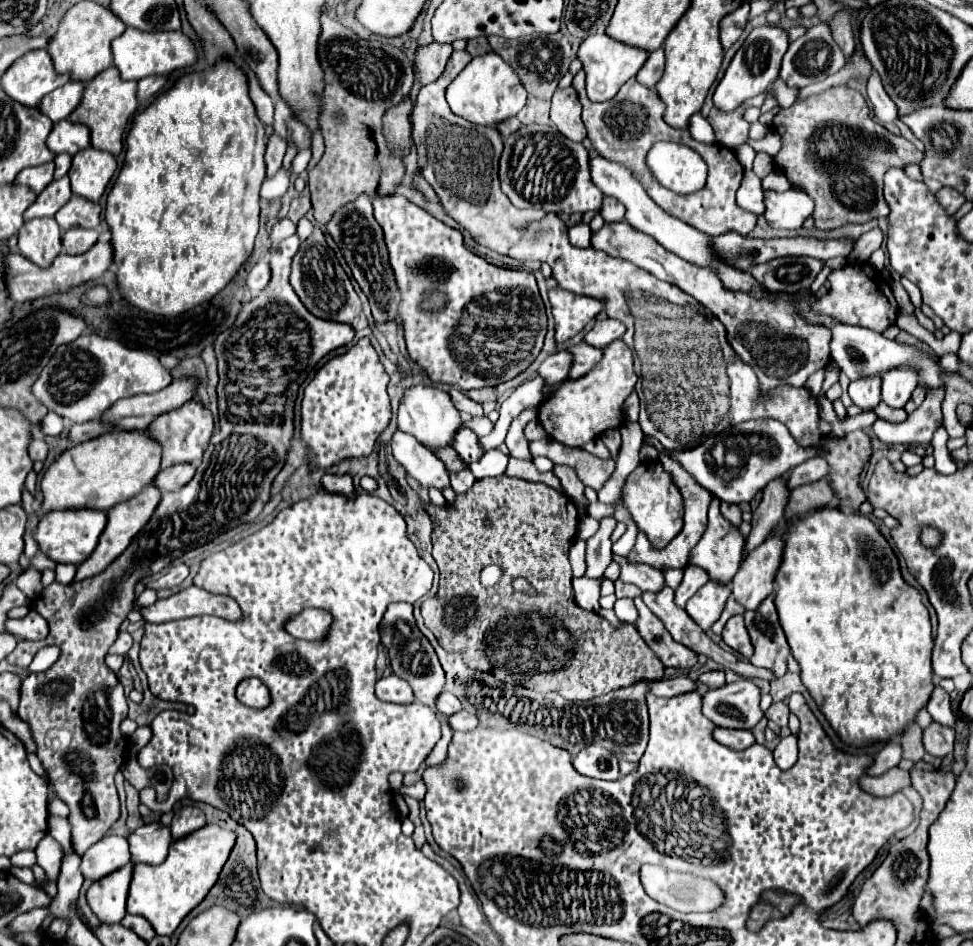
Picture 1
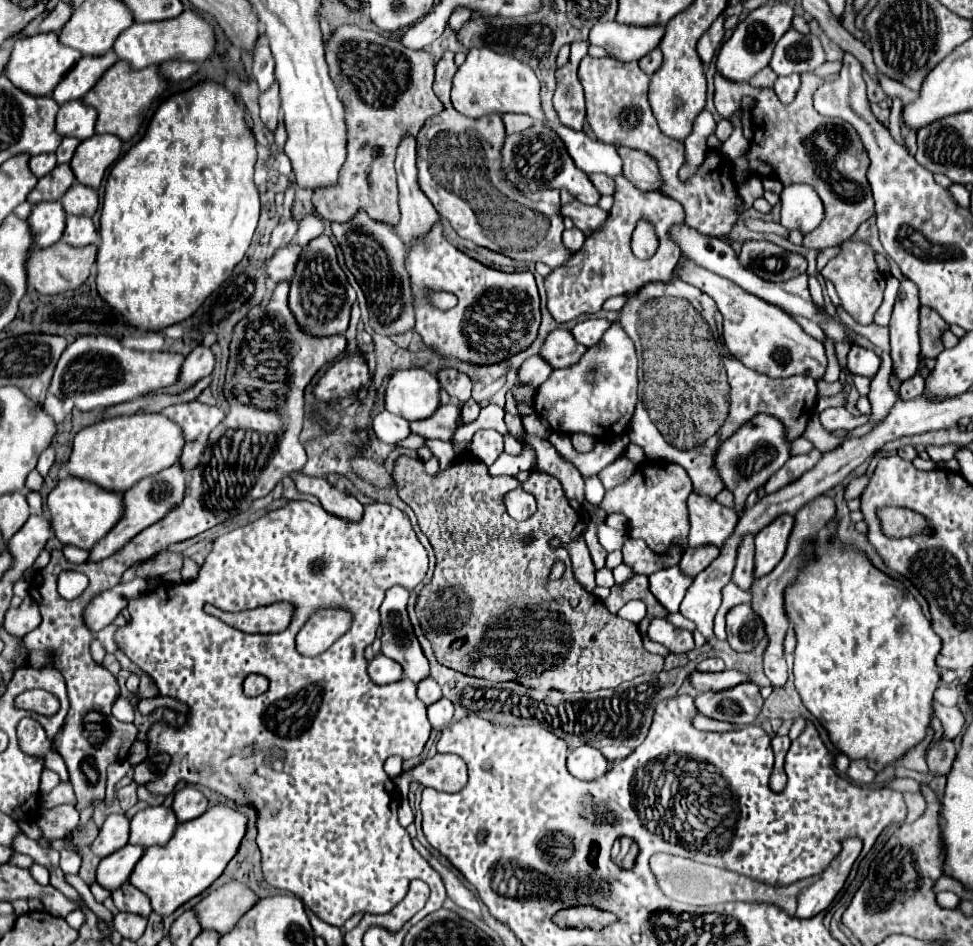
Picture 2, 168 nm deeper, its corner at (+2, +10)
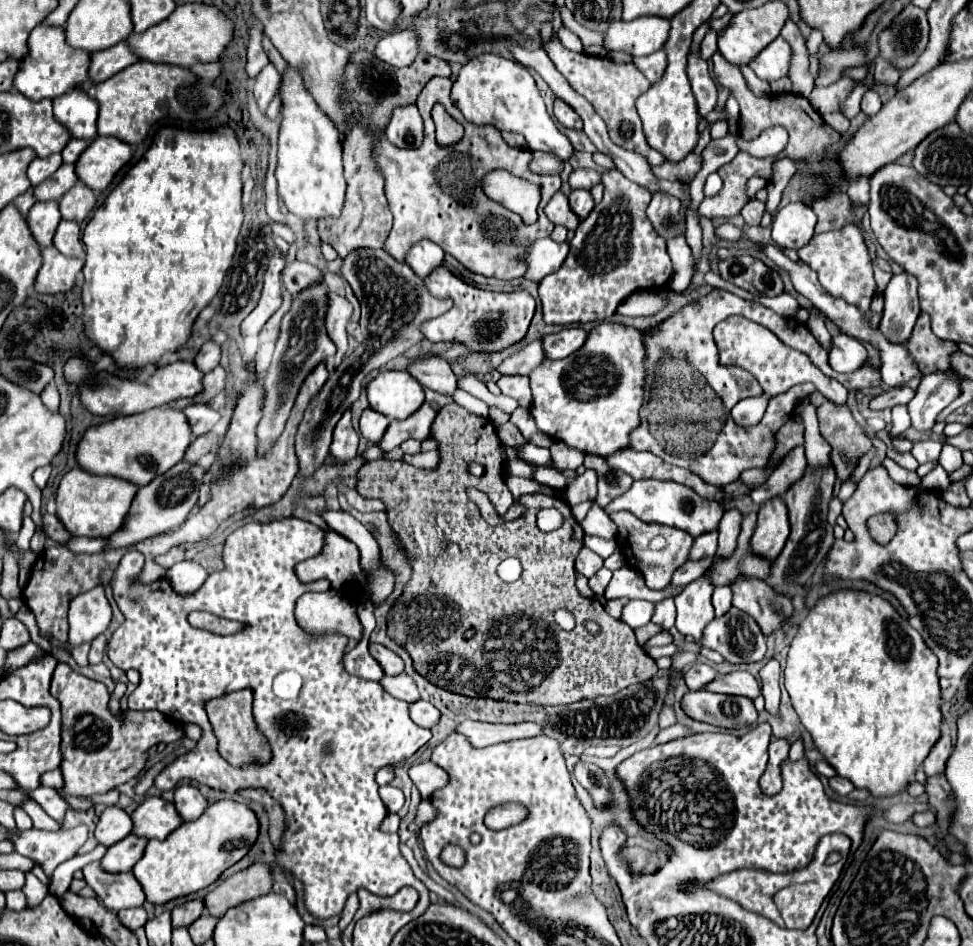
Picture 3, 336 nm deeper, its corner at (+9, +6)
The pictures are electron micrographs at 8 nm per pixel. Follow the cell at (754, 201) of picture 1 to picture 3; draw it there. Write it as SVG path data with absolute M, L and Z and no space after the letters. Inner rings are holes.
M752 198L752 200L746 202L746 206L742 208L740 214L742 214L742 218L746 220L748 226L758 226L760 220L762 220L762 212L764 212L764 202Z

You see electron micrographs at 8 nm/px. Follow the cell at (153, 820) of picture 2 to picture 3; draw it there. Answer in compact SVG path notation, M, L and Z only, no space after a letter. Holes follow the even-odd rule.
M146 796L146 800L132 812L132 822L132 834L146 840L164 840L182 824L174 804L158 796Z

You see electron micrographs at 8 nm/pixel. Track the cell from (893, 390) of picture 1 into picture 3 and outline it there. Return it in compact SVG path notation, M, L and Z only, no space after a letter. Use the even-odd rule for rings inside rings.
M904 272L892 276L888 288L884 290L884 316L880 322L880 332L892 344L906 344L918 314L916 278Z

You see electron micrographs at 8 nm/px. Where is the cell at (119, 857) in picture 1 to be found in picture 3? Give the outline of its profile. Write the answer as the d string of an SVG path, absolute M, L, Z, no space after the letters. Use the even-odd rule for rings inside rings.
M108 806L96 824L94 836L96 836L98 844L110 848L116 842L120 842L122 838L126 838L130 834L130 830L132 830L130 816L124 810L120 810L118 806Z

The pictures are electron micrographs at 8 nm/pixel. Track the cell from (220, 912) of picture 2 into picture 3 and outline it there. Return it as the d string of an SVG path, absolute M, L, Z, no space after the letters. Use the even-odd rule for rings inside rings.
M260 864L250 866L248 870L226 878L218 888L204 896L204 916L220 918L224 910L268 894L270 886L272 878L268 868Z

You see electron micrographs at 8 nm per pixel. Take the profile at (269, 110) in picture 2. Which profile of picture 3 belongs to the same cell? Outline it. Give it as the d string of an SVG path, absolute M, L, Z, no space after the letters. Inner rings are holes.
M268 64L254 80L254 98L258 102L260 112L266 112L268 104L274 100L278 92L278 86L280 86L280 74L272 64Z

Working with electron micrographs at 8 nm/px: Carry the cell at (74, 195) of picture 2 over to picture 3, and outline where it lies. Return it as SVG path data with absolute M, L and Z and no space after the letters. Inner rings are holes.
M78 182L60 200L60 214L64 220L72 220L72 222L82 224L90 216L94 204L96 204L94 192L88 190L88 186L84 186L82 182Z

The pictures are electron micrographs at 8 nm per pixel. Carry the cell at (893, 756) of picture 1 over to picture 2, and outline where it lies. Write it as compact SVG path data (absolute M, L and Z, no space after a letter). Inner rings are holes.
M855 760L855 762L851 762L847 776L857 784L871 784L875 778L875 772L867 766L865 760Z

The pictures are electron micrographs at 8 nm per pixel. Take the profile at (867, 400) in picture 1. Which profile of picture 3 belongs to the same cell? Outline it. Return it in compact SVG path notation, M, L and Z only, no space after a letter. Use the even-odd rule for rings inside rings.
M846 334L834 336L828 360L836 372L854 372L864 366L866 358L868 358L868 354L866 354L866 348L862 342L858 342L852 336L846 336Z

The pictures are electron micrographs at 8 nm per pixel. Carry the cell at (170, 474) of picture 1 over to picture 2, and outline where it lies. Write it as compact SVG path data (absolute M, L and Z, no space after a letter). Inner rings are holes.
M187 442L187 444L185 444L183 454L181 454L181 464L189 472L191 468L195 468L199 464L199 458L203 456L203 444L201 442Z

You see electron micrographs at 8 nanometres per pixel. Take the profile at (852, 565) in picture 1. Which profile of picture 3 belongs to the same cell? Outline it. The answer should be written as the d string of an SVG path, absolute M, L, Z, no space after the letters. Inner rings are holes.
M842 588L836 590L828 596L818 598L818 602L814 604L814 608L808 610L806 618L800 622L798 632L790 644L790 652L788 652L788 664L786 664L786 690L792 698L792 706L796 710L796 714L800 716L800 722L804 724L804 728L812 734L816 748L822 752L822 756L826 758L826 762L830 766L834 766L834 770L848 778L856 788L868 788L874 796L892 796L898 790L902 790L912 778L914 772L922 766L922 760L928 756L930 748L936 744L936 740L940 738L940 722L942 722L942 714L938 708L938 700L940 700L940 686L938 686L938 676L936 676L936 666L938 666L938 658L936 654L926 646L924 638L918 634L918 630L914 630L906 618L902 618L898 614L898 610L882 596L866 592L866 590L856 590L856 588Z

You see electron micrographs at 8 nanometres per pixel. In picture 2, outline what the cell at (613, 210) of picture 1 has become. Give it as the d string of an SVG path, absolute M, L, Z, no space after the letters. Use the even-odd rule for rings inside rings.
M591 174L589 180L591 180L593 186L599 190L599 194L613 194L613 192L615 192L615 182L613 182L613 178L607 178L605 174Z

